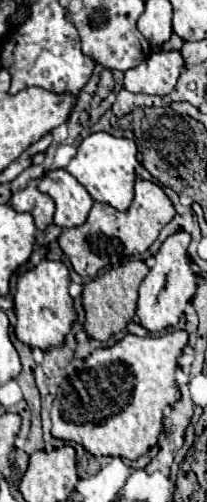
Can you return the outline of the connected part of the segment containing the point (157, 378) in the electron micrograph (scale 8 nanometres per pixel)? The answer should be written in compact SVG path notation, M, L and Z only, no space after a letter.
M182 329L166 335L126 335L114 347L96 349L76 371L80 381L64 381L54 399L52 435L62 441L82 443L92 455L138 459L156 445L162 431L164 407L180 399L176 369L188 333Z

